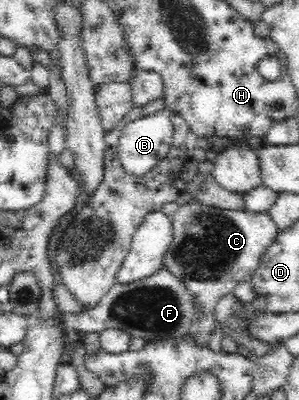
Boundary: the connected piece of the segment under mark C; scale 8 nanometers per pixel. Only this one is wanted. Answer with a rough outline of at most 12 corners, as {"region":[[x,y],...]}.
{"region":[[189,200],[163,264],[214,333],[218,300],[250,281],[279,230],[268,213]]}

